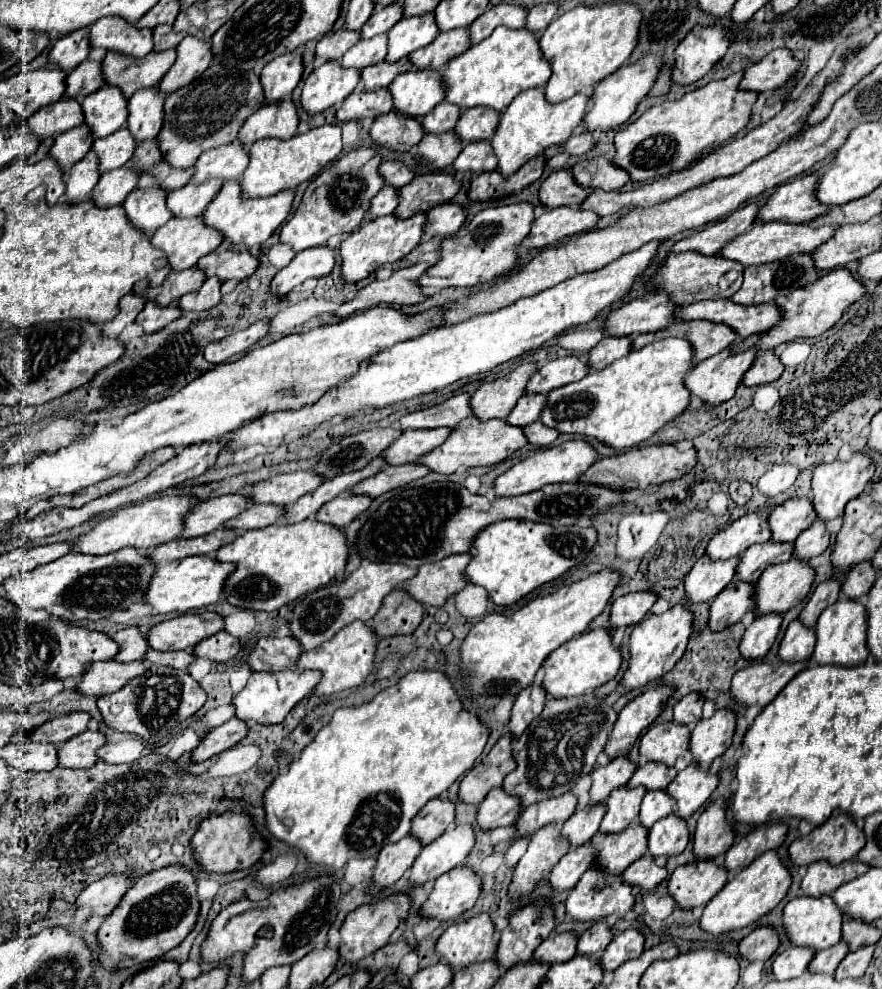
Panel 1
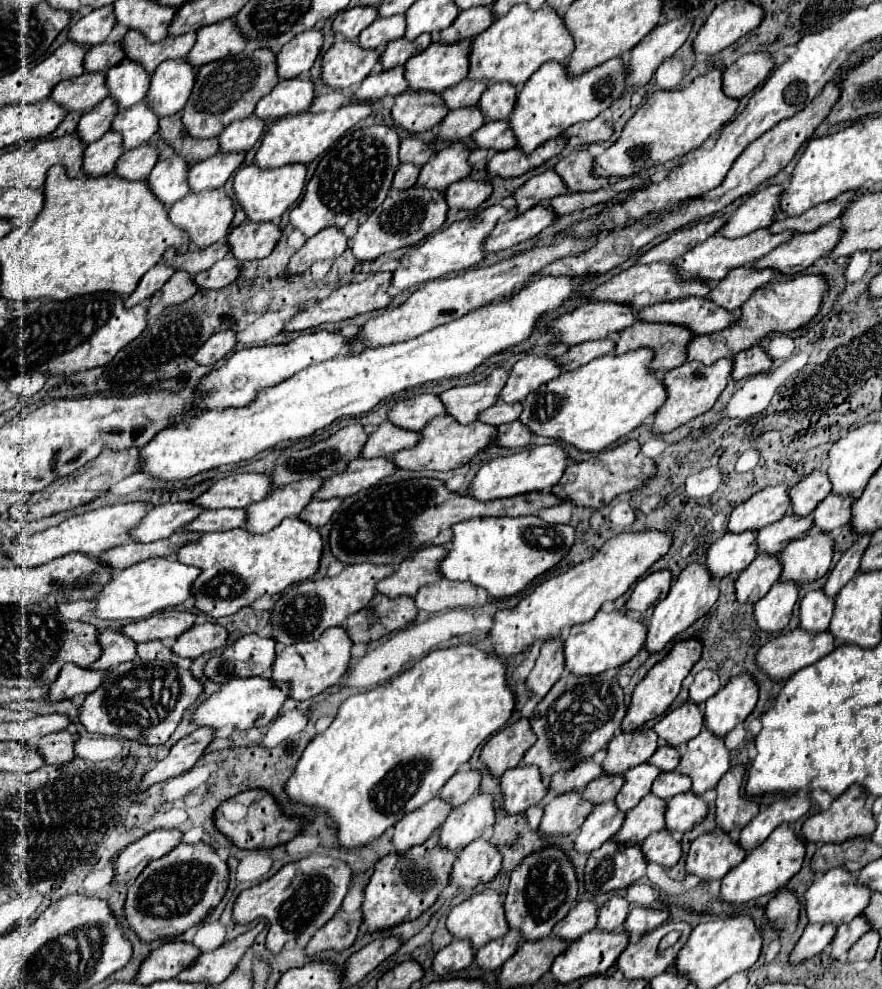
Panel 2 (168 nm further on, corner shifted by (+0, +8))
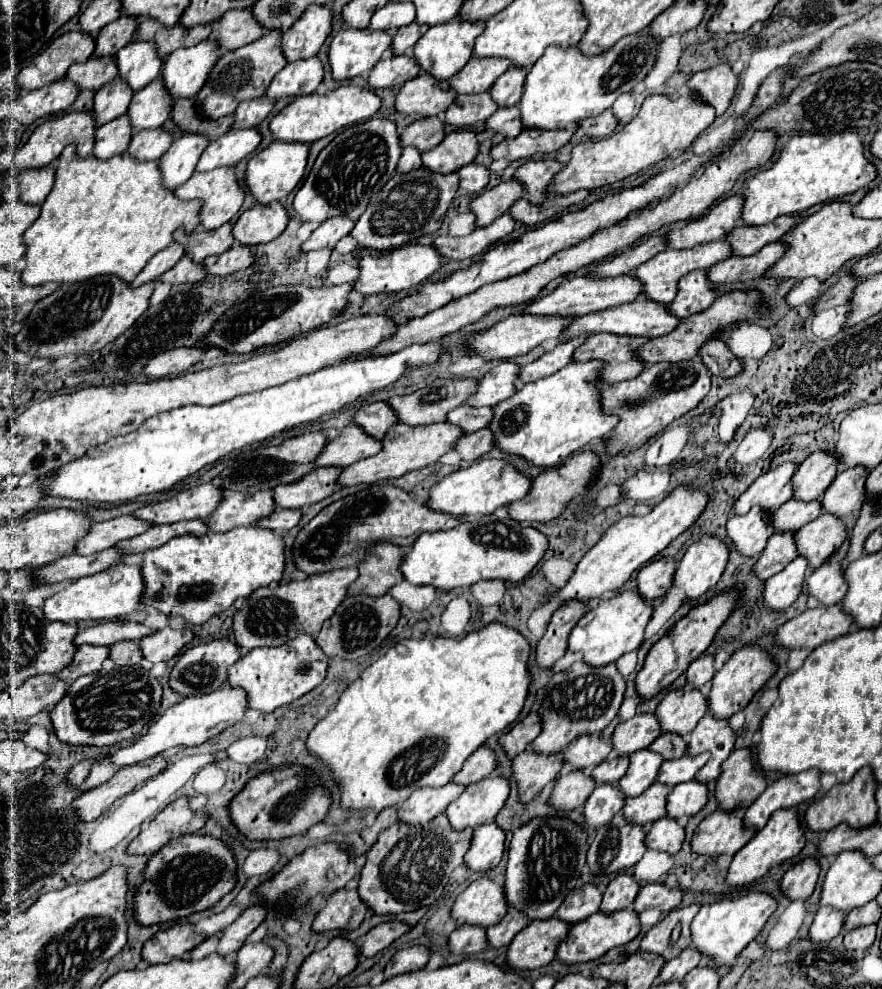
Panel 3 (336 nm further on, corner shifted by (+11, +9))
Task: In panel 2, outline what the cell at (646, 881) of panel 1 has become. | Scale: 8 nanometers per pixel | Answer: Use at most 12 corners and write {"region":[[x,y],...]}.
{"region":[[666,828],[648,836],[650,862],[672,868],[682,856],[678,836]]}

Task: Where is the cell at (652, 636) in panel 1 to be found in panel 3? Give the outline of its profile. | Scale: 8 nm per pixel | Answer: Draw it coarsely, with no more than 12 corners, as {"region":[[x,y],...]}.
{"region":[[703,537],[685,551],[673,587],[683,603],[719,581],[729,551]]}

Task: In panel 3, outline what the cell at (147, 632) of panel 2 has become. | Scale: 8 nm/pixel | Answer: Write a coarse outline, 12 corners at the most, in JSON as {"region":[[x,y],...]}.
{"region":[[107,621],[75,637],[75,645],[113,645],[157,629],[131,621]]}

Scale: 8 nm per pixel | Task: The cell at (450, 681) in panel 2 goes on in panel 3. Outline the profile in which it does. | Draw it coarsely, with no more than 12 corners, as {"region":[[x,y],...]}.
{"region":[[501,623],[407,639],[307,737],[343,811],[443,787],[523,709]]}

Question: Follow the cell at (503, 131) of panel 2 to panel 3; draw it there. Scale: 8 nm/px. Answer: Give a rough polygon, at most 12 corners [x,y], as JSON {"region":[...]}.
{"region":[[517,107],[497,109],[485,129],[513,139],[523,127]]}

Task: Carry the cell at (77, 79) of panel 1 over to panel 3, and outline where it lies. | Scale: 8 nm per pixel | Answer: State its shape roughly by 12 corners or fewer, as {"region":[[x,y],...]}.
{"region":[[121,15],[95,37],[95,57],[131,43],[135,17]]}

